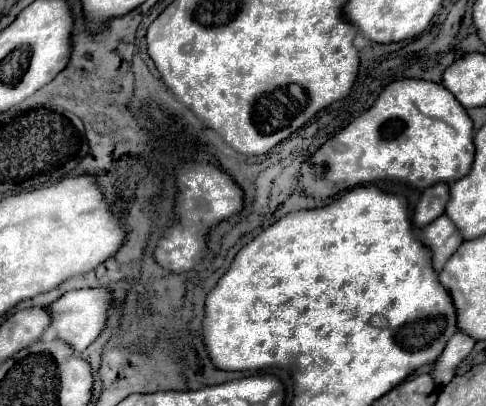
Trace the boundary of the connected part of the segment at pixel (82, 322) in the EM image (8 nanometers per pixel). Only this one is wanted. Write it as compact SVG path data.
M80 289L80 291L64 293L58 301L48 305L48 309L46 309L50 315L48 333L52 333L62 343L70 345L74 349L74 353L82 353L102 331L104 321L106 321L108 301L110 301L110 295L104 289Z

